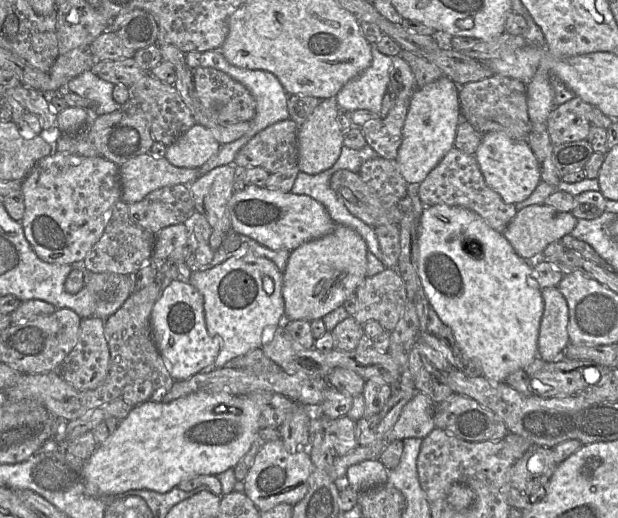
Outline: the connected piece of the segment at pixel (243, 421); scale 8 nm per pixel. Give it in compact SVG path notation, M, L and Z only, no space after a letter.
M198 392L171 402L148 400L133 407L108 439L99 444L85 460L83 466L85 491L93 497L140 489L165 493L183 480L198 475L218 475L229 468L234 468L247 453L260 430L259 418L260 409L248 395Z

